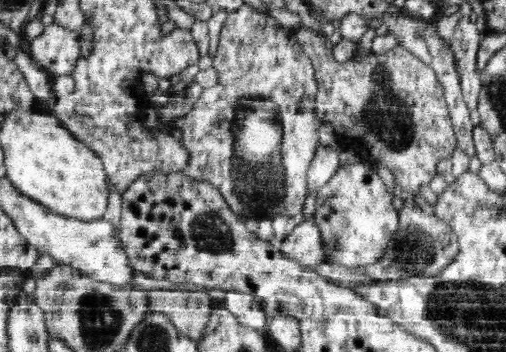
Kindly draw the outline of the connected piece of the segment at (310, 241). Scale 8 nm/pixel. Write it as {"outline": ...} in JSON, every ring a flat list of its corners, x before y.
{"outline":[[313,217,301,220,285,241,277,243,277,247,285,258,299,264,302,269,315,269,323,262,319,230]]}

